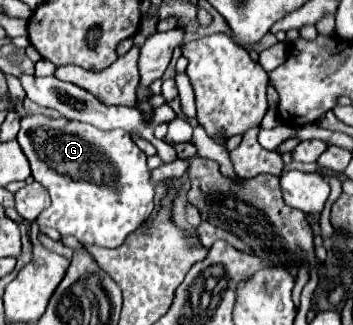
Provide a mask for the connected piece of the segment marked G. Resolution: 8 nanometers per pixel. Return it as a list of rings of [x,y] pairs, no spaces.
[[[26,116],[18,132],[18,144],[26,154],[32,178],[40,182],[50,194],[50,208],[38,216],[40,226],[52,226],[62,236],[76,236],[84,244],[96,244],[104,248],[118,248],[130,232],[144,224],[154,210],[154,182],[150,180],[150,168],[146,166],[146,154],[132,142],[128,132],[100,130],[84,122],[48,116]]]

